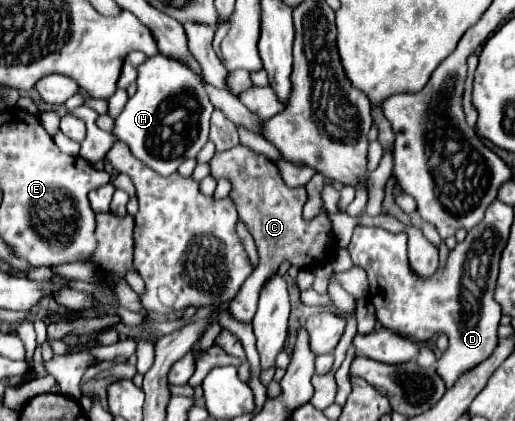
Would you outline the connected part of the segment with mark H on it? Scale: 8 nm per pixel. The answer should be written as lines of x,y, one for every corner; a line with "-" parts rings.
157,54
147,58
139,68
137,92
127,100
123,112
115,118
113,136
125,142
131,154
145,162
151,170
161,176
169,176
177,172
181,162
195,158
205,146
211,112
213,104
205,98
205,90
201,90
201,82
193,78
193,72
185,70
181,62
173,62
171,58

